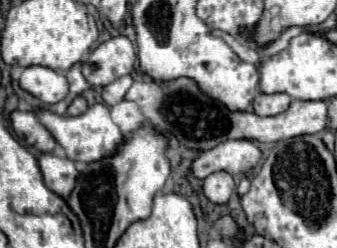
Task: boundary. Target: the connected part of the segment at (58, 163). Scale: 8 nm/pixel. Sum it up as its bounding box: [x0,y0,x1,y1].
[38,153,78,199]

